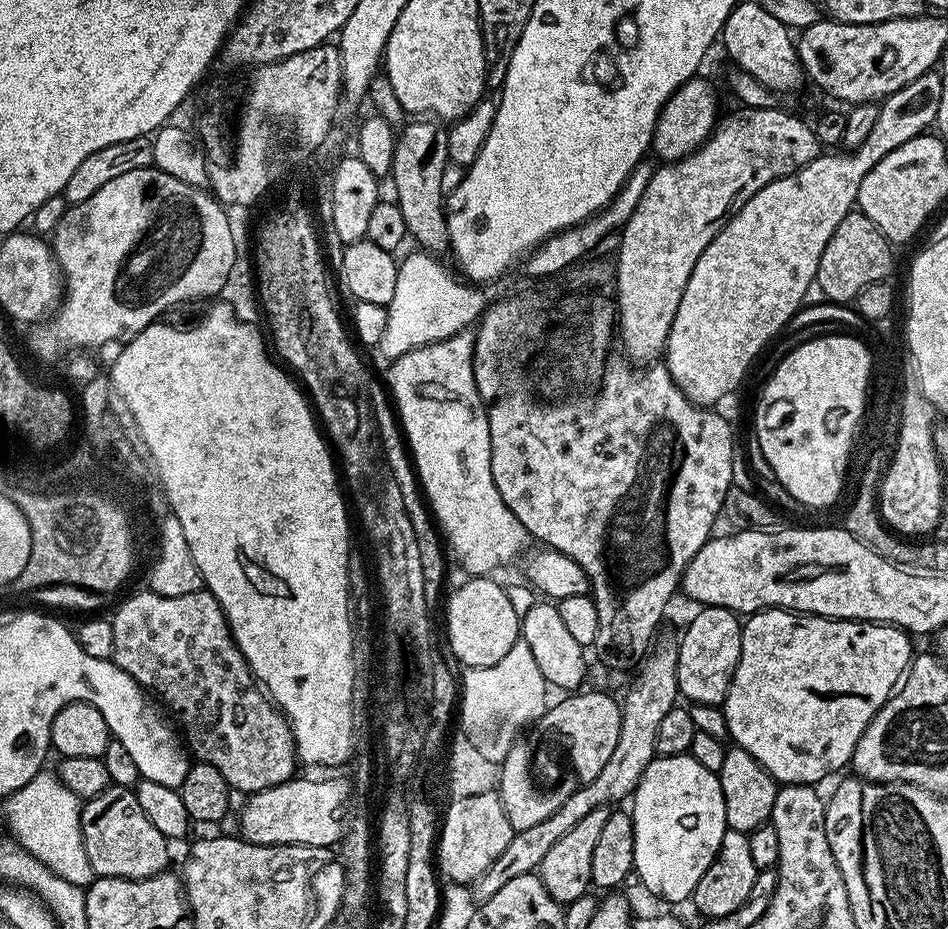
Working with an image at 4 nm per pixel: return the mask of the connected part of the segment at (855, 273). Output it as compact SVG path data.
M853 210L838 222L838 230L830 234L830 242L826 242L826 250L822 250L822 262L818 262L816 271L815 287L820 288L820 292L825 301L833 304L851 305L855 301L856 295L866 286L870 286L879 280L887 281L888 275L892 272L892 251L893 245L866 218L863 212Z

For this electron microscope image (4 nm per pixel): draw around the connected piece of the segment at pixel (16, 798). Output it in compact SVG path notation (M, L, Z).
M41 770L22 790L10 794L3 801L4 816L8 819L7 831L25 850L44 863L56 875L67 882L87 886L94 873L86 858L86 850L80 833L82 801L75 796L55 774Z

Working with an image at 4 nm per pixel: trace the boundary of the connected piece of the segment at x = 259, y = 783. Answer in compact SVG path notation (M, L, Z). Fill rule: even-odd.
M141 590L129 600L122 601L120 609L111 613L110 619L114 630L112 663L126 670L126 674L130 674L134 682L138 682L153 697L159 700L160 696L159 703L176 715L175 723L182 733L187 751L197 761L214 766L230 789L243 794L261 792L297 775L292 726L252 677L246 658L234 642L222 606L211 592L201 590L194 594L182 594L182 598L166 598L157 592Z

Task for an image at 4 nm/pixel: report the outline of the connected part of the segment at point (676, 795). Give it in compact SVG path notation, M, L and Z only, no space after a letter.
M691 754L657 756L656 759L650 762L650 766L646 766L646 774L642 774L636 791L630 797L631 804L630 815L634 822L634 875L640 879L641 885L645 889L648 887L654 895L661 896L662 899L669 900L672 904L678 903L679 900L687 901L691 897L693 890L698 886L702 874L706 874L710 862L714 862L714 858L718 854L718 846L722 846L722 834L729 829L726 822L726 802L722 798L722 786L720 785L719 775L706 770L706 766L702 766L702 762L698 762Z

